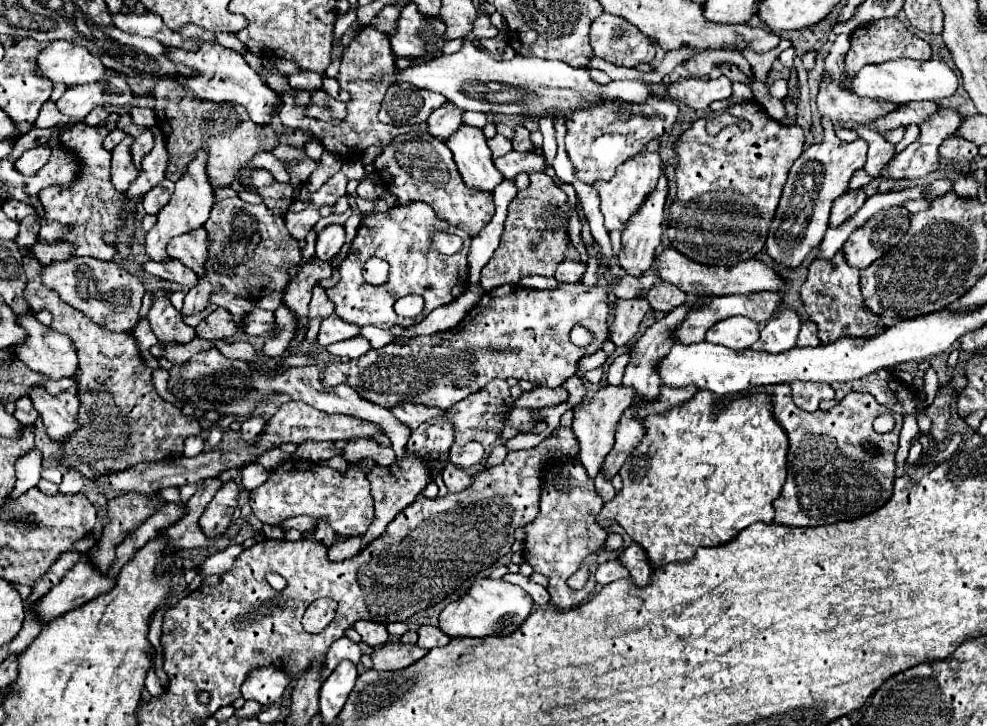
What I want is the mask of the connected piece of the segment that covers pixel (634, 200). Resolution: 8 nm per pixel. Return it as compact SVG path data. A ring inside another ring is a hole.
M640 150L634 158L630 158L626 164L622 164L622 168L618 168L618 172L614 174L612 180L608 180L608 182L598 180L594 184L594 188L600 194L600 210L604 214L604 224L606 224L608 232L624 228L626 218L630 218L638 210L638 204L642 204L646 194L650 194L656 188L660 174L662 174L662 158L660 158L660 154Z

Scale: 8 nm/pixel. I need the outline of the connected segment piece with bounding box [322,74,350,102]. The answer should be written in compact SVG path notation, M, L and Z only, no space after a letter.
M322 74L324 76L324 90L330 94L330 96L334 96L336 100L342 100L342 102L348 102L348 92L344 92L340 86L338 86L338 82L336 82L336 78L328 78L326 74Z

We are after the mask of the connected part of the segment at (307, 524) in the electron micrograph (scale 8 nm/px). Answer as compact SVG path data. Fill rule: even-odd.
M294 516L294 518L290 518L290 520L282 522L282 524L284 524L286 530L288 530L288 528L296 528L296 530L300 530L300 532L312 530L312 528L316 526L314 520L310 520L310 516Z

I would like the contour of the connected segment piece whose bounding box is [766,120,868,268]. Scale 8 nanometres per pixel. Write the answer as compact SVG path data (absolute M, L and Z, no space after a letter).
M824 120L824 140L818 144L812 144L808 150L802 152L802 156L794 162L790 168L776 216L770 224L766 250L768 254L778 260L780 264L786 264L790 268L798 266L808 252L818 246L824 238L824 232L828 230L828 218L832 202L846 192L850 176L864 168L866 164L866 150L868 142L864 138L856 138L854 142L842 142L832 126Z

